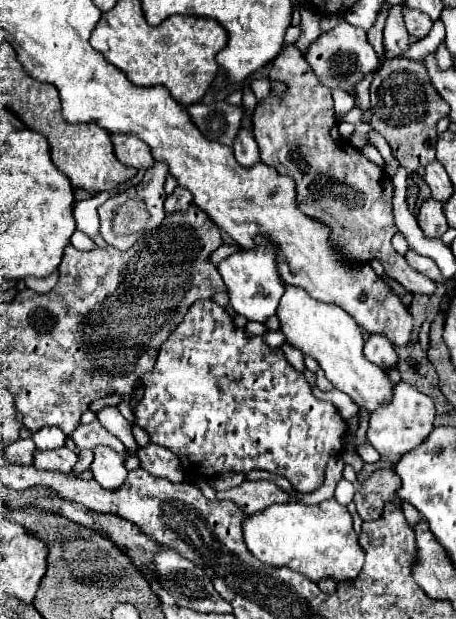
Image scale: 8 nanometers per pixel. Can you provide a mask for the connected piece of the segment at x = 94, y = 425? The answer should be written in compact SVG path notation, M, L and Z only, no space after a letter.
M95 420L95 422L91 422L91 424L81 424L71 436L73 436L73 440L75 440L75 444L77 444L79 450L83 450L83 448L95 448L95 446L99 446L99 444L107 444L107 446L111 446L113 450L117 450L123 458L127 458L125 446L121 444L121 440L115 438L111 432L107 432L107 430L99 424L99 420Z

